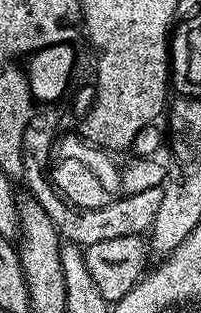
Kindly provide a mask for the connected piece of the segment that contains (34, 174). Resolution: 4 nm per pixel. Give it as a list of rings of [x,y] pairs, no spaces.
[[[45,106],[38,109],[29,118],[27,128],[23,132],[23,172],[21,178],[28,193],[51,216],[57,233],[68,243],[82,248],[91,244],[100,244],[102,240],[115,240],[121,236],[132,234],[144,235],[155,220],[155,212],[159,212],[159,200],[163,200],[161,186],[152,186],[138,194],[125,194],[118,197],[116,202],[103,208],[79,208],[72,206],[67,199],[57,193],[48,173],[49,163],[53,157],[53,147],[58,141],[57,114],[51,107]]]

